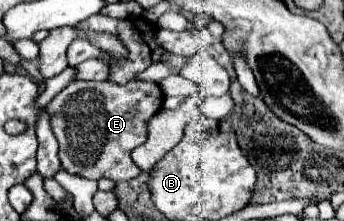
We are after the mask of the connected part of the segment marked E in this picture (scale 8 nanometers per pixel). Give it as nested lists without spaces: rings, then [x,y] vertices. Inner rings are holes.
[[[131,80],[125,86],[111,84],[111,82],[71,82],[63,92],[59,92],[49,104],[47,110],[51,114],[51,128],[59,140],[59,158],[61,166],[77,176],[83,178],[109,178],[109,180],[131,180],[141,170],[131,160],[131,152],[147,140],[147,120],[159,110],[163,102],[163,90],[155,82],[145,80]]]

